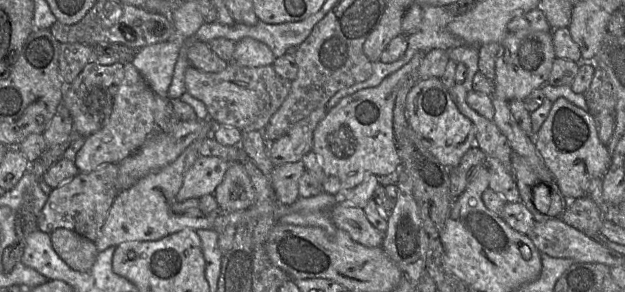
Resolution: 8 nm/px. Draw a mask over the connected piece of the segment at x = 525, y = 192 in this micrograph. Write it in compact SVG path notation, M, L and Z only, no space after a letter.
M514 151L511 154L511 164L512 177L515 180L520 195L520 202L531 212L535 222L544 222L551 219L550 216L539 212L532 201L533 187L545 185L547 182L538 178L528 161Z

